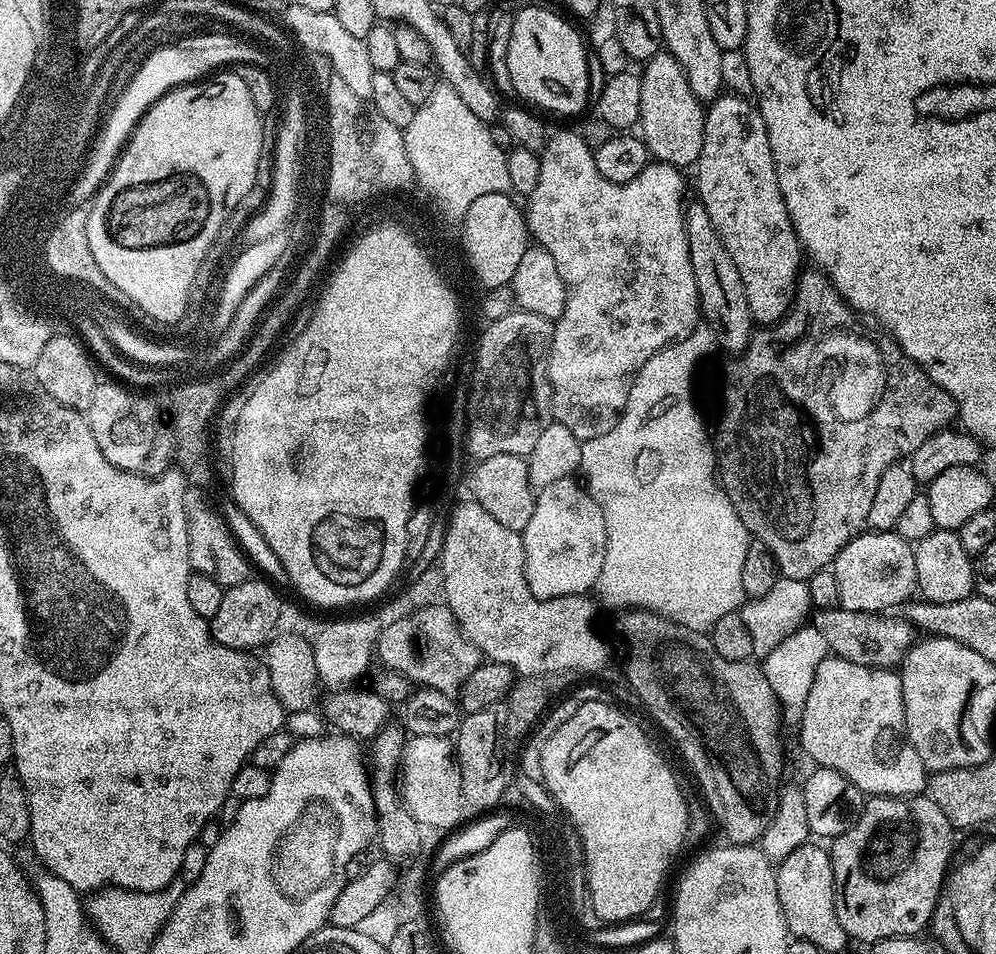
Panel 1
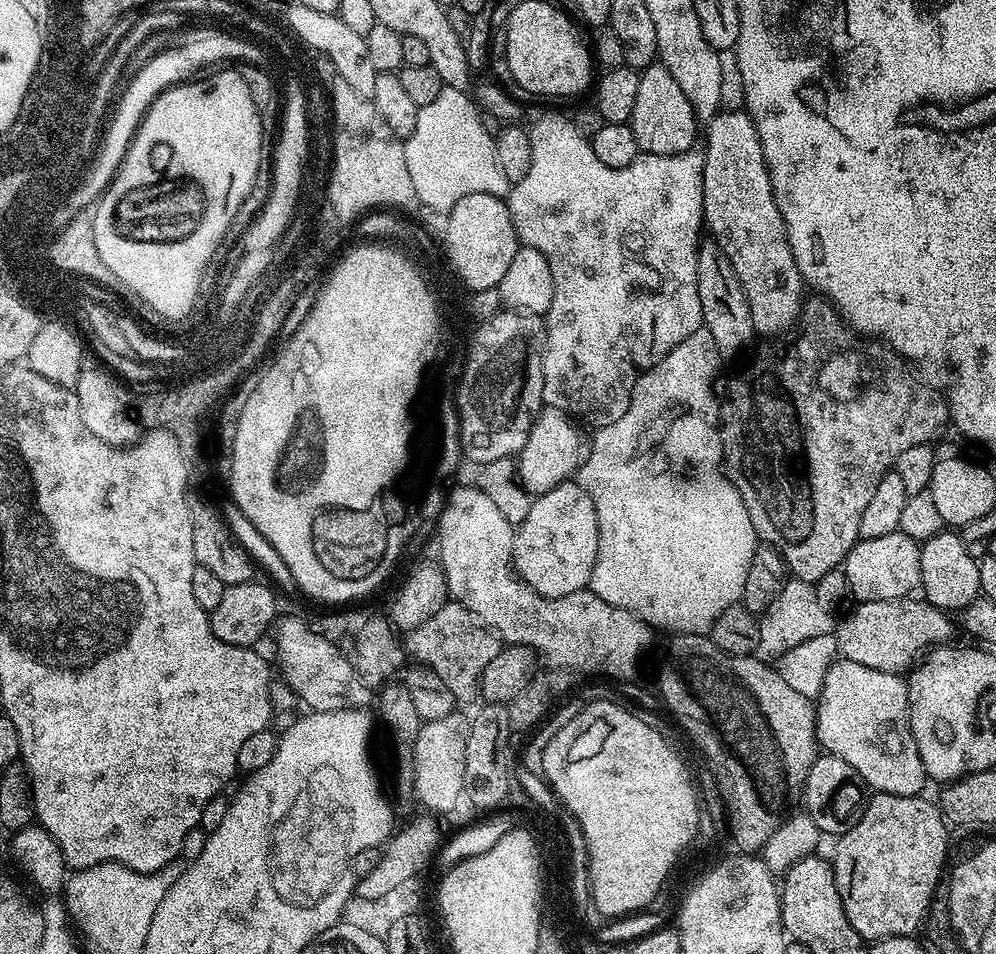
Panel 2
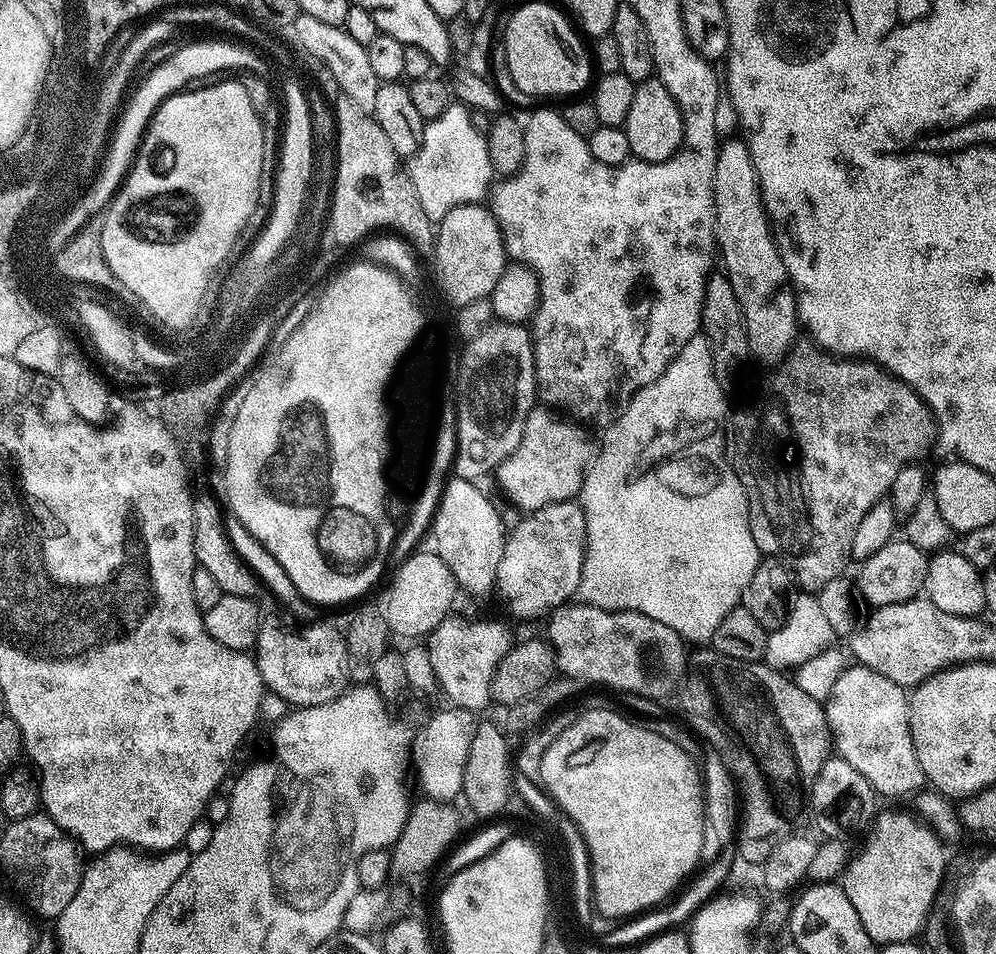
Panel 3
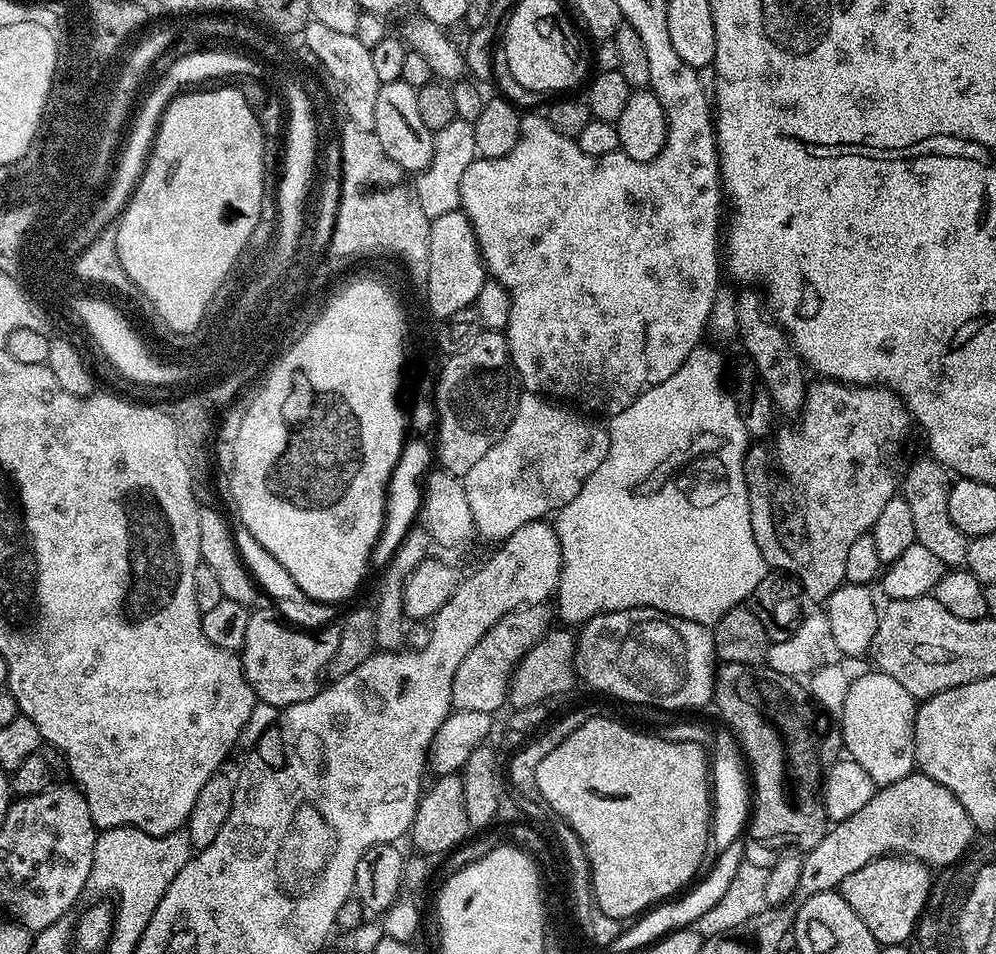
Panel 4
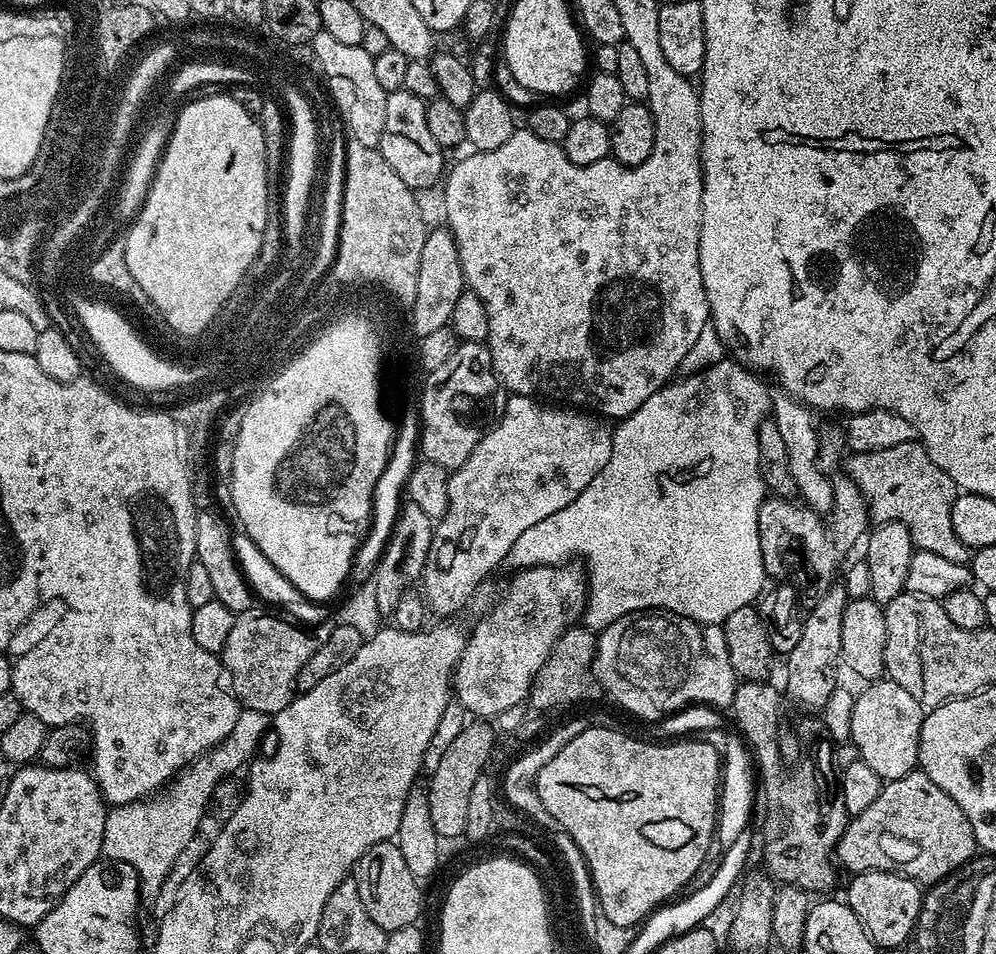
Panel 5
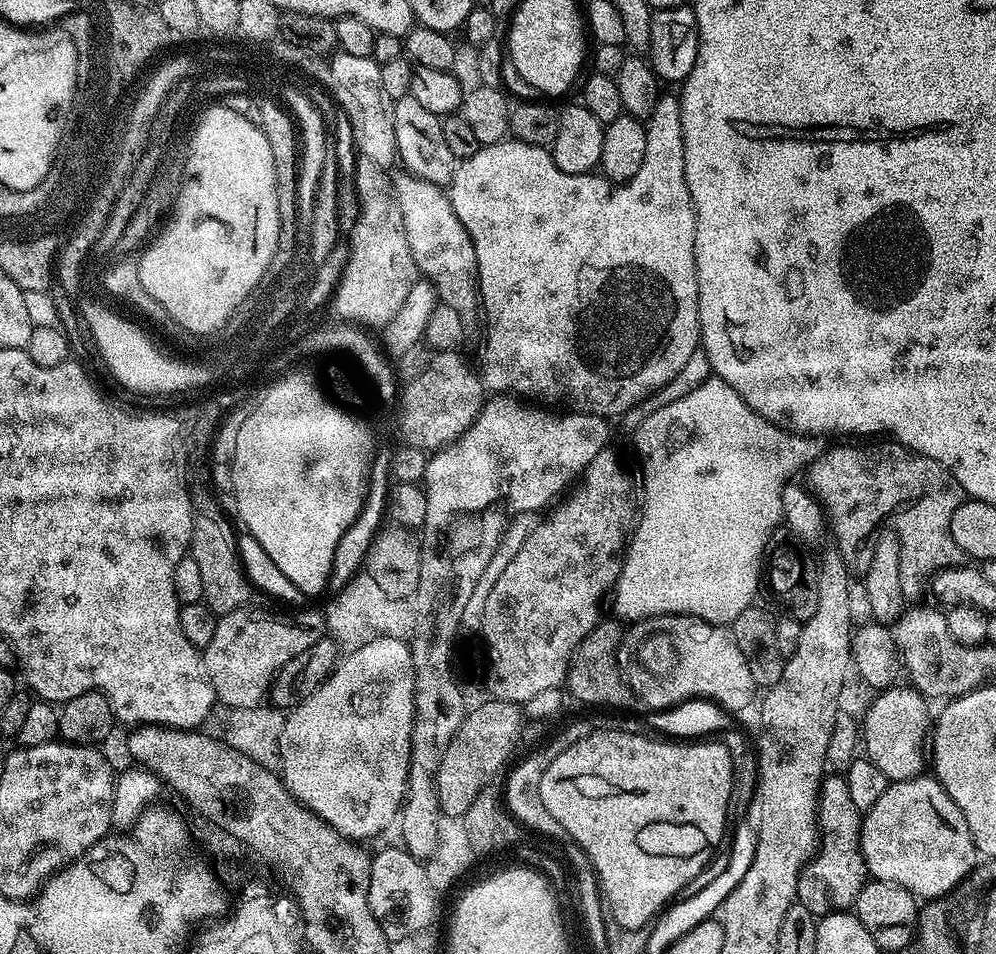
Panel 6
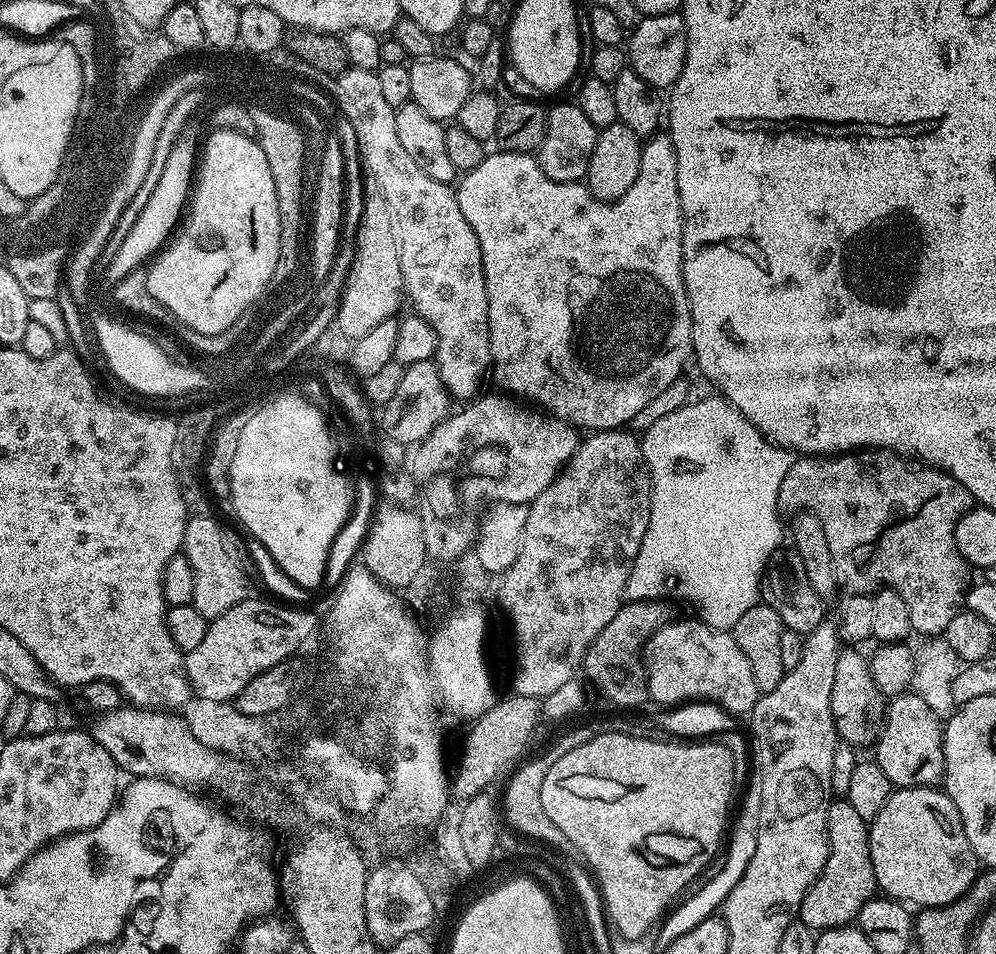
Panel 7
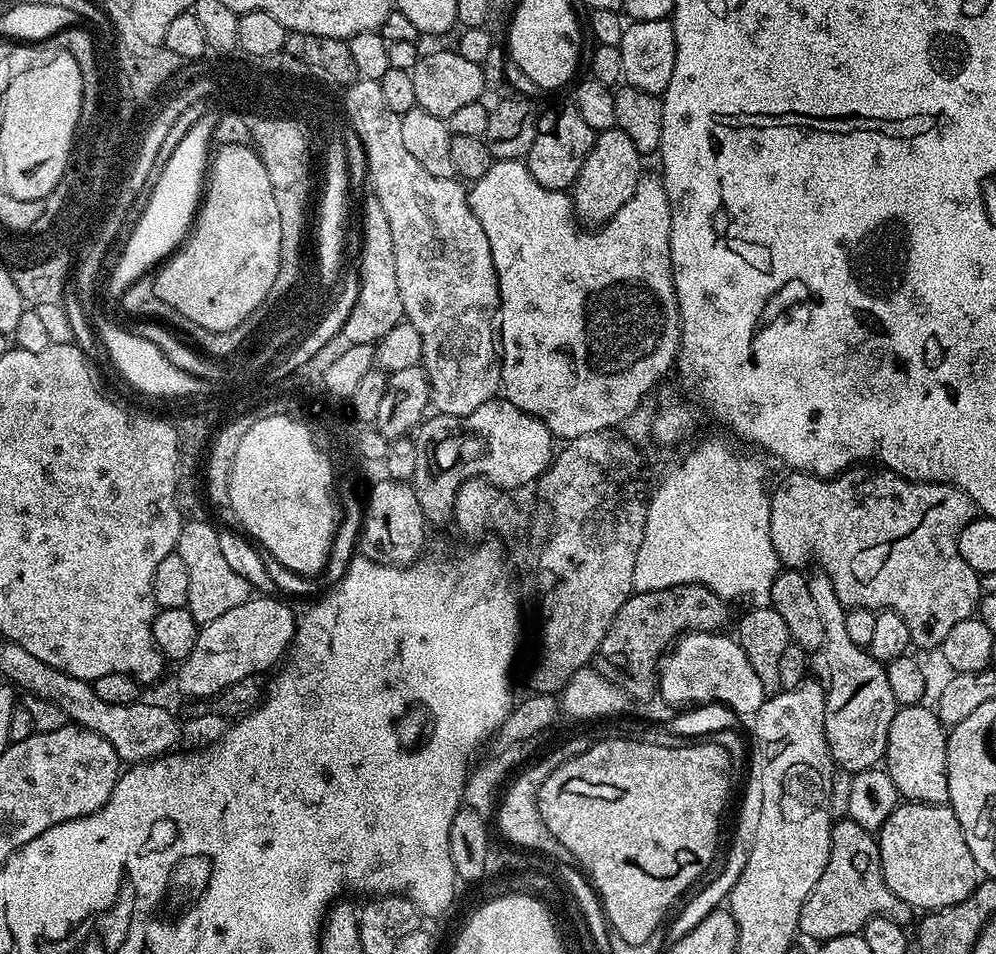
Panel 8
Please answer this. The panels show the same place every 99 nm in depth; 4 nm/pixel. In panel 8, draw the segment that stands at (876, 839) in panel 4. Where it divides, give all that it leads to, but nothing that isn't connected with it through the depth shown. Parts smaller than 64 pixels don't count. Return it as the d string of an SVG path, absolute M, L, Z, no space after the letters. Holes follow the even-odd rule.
M897 804L880 828L878 841L886 886L912 910L954 906L976 889L980 867L974 862L962 826L948 804Z

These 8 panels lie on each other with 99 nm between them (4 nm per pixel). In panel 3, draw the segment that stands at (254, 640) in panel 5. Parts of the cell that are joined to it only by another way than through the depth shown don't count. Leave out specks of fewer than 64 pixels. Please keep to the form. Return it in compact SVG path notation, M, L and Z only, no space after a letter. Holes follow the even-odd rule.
M264 622L260 625L254 659L262 674L262 682L267 691L278 694L278 698L282 698L293 709L309 708L336 700L345 692L346 685L349 683L348 673L345 671L347 660L345 633L340 628L336 629L332 624L320 623L312 622L307 626L296 626L300 628L294 629L293 632L288 628L283 628L280 624Z

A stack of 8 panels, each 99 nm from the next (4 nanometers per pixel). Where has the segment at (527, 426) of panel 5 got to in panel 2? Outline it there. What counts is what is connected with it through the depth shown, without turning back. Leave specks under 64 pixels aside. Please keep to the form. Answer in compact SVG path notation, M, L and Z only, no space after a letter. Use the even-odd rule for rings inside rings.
M547 406L541 408L540 415L532 421L526 446L518 454L518 480L533 497L554 490L558 485L571 481L579 473L586 455L586 444L585 441L584 444L580 441L580 432L575 426L577 427L568 413Z

